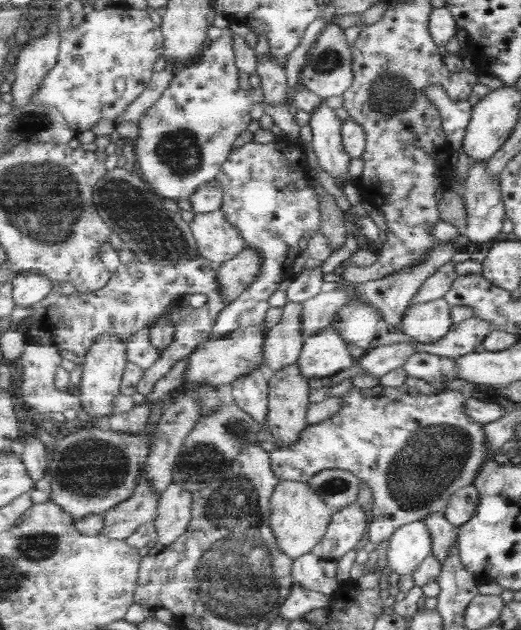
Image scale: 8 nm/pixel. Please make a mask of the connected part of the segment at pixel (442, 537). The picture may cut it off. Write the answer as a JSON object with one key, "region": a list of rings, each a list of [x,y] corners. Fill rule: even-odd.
{"region":[[[443,512],[431,514],[423,520],[432,537],[432,552],[437,556],[437,560],[445,563],[451,553],[451,548],[455,546],[455,541],[460,535],[460,526],[455,526],[447,520]]]}

